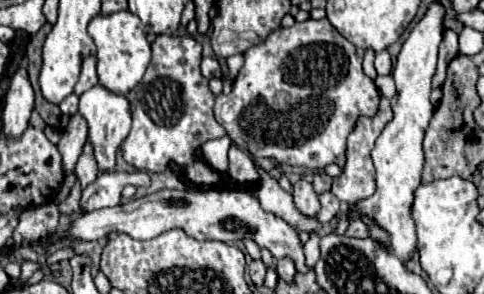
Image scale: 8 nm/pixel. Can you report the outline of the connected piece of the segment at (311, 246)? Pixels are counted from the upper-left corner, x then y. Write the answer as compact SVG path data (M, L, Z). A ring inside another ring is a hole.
M310 234L310 240L304 244L306 250L306 262L310 262L310 268L316 264L318 260L318 236Z

